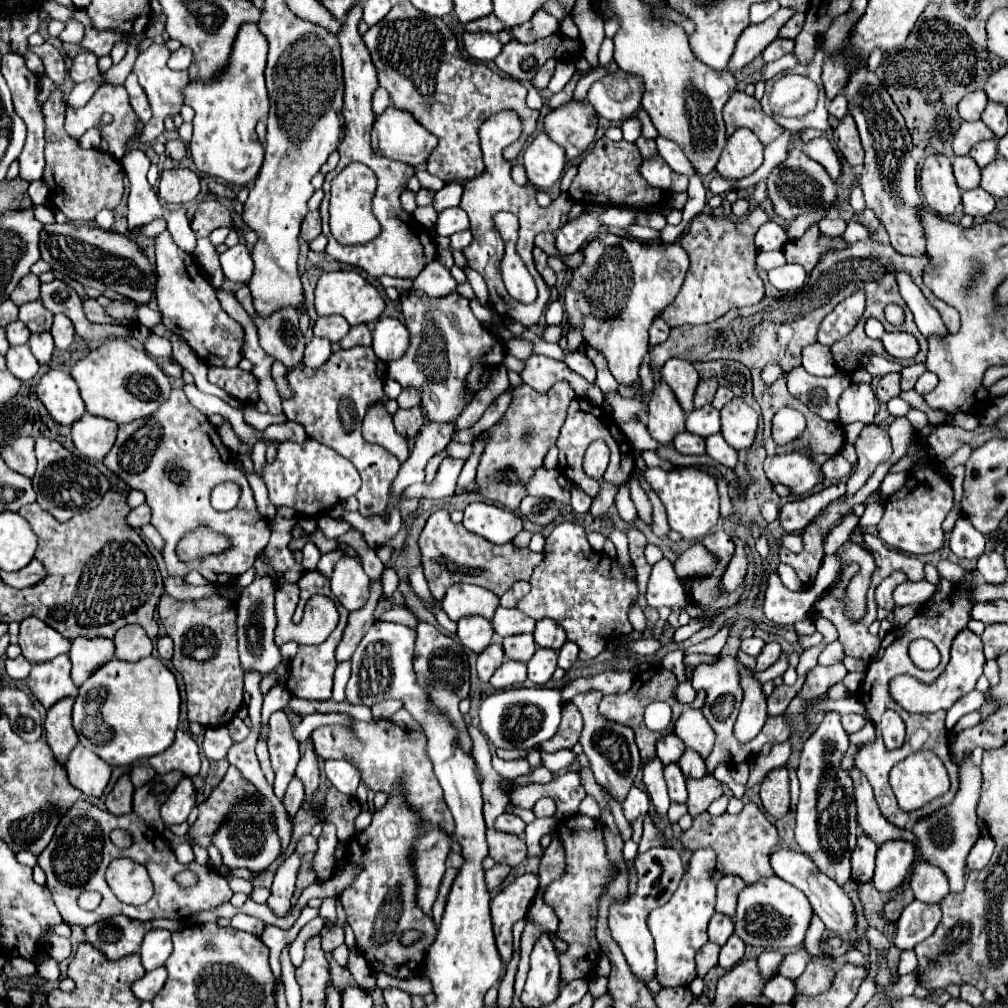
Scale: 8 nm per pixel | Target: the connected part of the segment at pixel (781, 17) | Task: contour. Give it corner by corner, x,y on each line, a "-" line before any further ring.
779,8
773,16
769,16
765,22
761,24
751,24
749,28
743,30
743,34
739,36
737,40
737,46
735,46
735,54
729,62
729,72
737,72
741,70
743,66
747,66
753,58
757,58
767,44
771,44
781,26
795,14
795,10
791,8

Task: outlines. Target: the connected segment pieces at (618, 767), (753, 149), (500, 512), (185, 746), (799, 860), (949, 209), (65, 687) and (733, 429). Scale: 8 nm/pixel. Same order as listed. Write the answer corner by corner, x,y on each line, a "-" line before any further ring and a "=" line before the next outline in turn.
589,690
573,698
573,704
583,714
583,732
581,732
579,744
583,746
583,754
589,758
589,768
593,770
595,780
603,788
607,788
619,802
623,802
641,768
641,756
635,744
633,730
629,726
621,726
619,722
609,722
607,718
601,718
601,712
599,712
601,698
603,694
599,690
=
741,128
741,130
735,130
735,134
727,138
725,150
721,152
721,158
717,162
717,172
727,180
741,180
741,178
753,174
761,164
763,164
763,144
751,130
=
473,502
465,508
463,526
493,544
507,544
523,528
523,522
509,510
493,504
=
177,730
175,742
161,754
149,758
149,764
157,770
157,774
165,774
171,770
179,770
183,774
195,776
199,772
199,746
191,738
189,732
=
779,848
779,850
775,850
771,854
771,868
773,868
775,876
779,876
785,882
793,884
795,888
799,888
807,896
807,900
811,902
815,914
823,920
823,924
827,926
829,932
845,934
845,932
849,932
855,926
855,908
853,908
853,902
837,886
837,882
833,882
829,876
825,876
825,874
821,874
821,870
817,870
817,866
811,862
809,856
805,856
803,852
=
933,154
921,168
921,194
931,210
949,216
961,204
961,194
953,178
951,162
943,154
=
63,654
63,656
57,656
49,662
39,662
39,664
33,664
33,670
27,678
27,684
29,684
29,690
31,694
45,706
45,708
51,708
57,700
65,698
65,696
77,696
77,686
73,684
71,676
71,662
69,662
69,656
=
733,398
721,410
721,436
735,450
751,448
757,434
757,412
741,398

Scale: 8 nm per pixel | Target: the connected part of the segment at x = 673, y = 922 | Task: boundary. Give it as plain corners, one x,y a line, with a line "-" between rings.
699,848
693,850
689,868
683,874
683,880
673,894
673,898
661,906
655,908
649,914
649,930
655,938
655,950
657,950
657,980
665,988
675,986
687,986
695,980
695,952
703,944
707,944
707,924
711,916
715,914
715,850
711,848

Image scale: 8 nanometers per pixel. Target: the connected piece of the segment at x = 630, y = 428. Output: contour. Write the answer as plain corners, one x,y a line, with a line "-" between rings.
641,420
627,422
621,430
623,430
623,434
629,440
629,444
635,450
657,450
657,448
661,448
661,444
655,442
651,438
651,434
647,434
647,428
645,428
645,424
641,424

